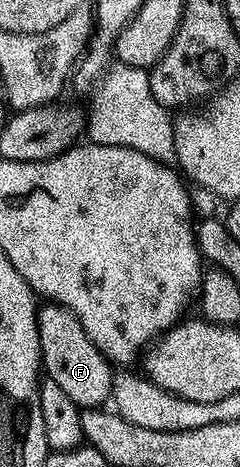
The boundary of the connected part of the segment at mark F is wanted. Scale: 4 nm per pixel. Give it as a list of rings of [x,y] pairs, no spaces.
[[[46,302],[44,305],[38,306],[37,324],[39,325],[41,365],[44,374],[51,381],[55,381],[55,385],[59,385],[59,389],[63,389],[63,393],[67,393],[67,397],[71,397],[71,401],[75,401],[77,408],[100,408],[104,404],[104,399],[106,402],[111,396],[114,373],[114,368],[106,359],[105,354],[94,345],[91,337],[87,337],[83,325],[79,325],[77,318],[65,307],[60,307],[58,303]]]

